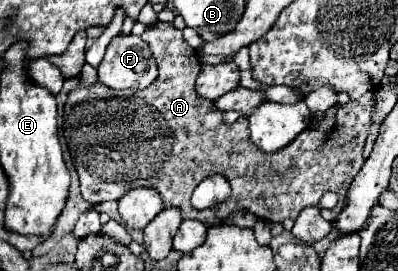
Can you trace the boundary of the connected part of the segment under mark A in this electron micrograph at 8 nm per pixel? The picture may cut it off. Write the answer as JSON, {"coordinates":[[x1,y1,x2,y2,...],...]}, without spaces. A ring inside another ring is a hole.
{"coordinates":[[154,22,146,26,142,40,150,46,158,64,158,78,146,90,112,90,108,86,102,86,102,82,94,82,92,86,78,84,68,92,64,104,64,138,72,154,80,178,80,190,86,202,98,204,106,200,120,200,132,188,152,186,160,192,164,208,178,206,182,210,182,218,196,218,206,226,222,224,236,210,248,210,260,220,282,224,288,218,294,220,304,208,318,206,324,192,336,192,336,208,320,210,326,220,336,220,336,216,344,208,346,192,364,164,362,148,372,128,376,88,368,90,358,100,350,100,344,106,334,104,330,110,326,110,322,120,314,120,286,148,268,154,260,148,254,148,254,142,246,132,246,118,238,118,234,124,226,124,224,112,218,110,214,102,198,96,194,86,200,70,200,58,196,50,184,42,178,28,168,22],[212,174,222,174,232,180,232,196,226,202,200,212,192,208,190,194,204,178]]}

